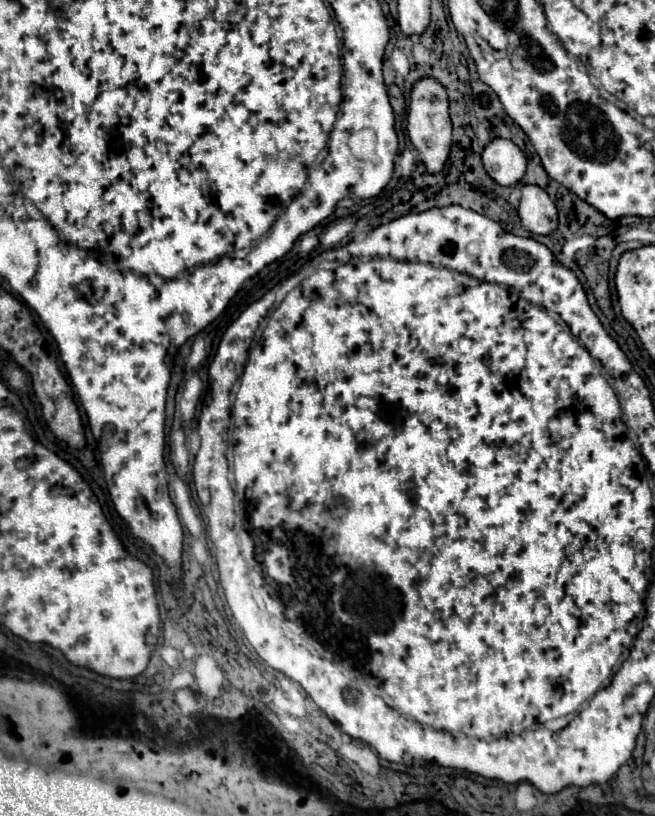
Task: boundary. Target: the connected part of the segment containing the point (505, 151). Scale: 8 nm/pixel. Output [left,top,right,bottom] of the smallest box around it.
[482,138,526,186]

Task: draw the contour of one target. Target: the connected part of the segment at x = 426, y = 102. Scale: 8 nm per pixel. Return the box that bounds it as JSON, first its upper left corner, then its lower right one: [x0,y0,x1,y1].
[408,78,452,174]

